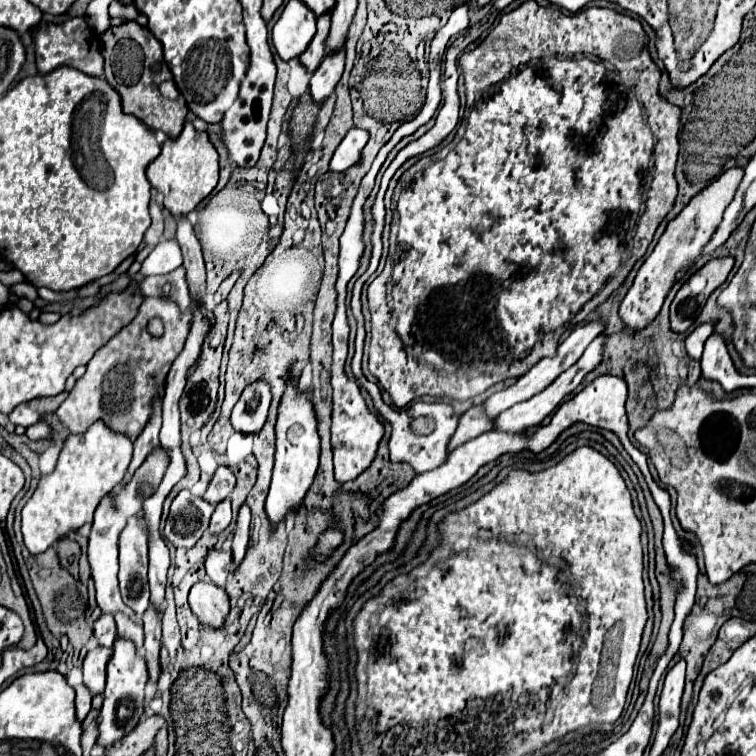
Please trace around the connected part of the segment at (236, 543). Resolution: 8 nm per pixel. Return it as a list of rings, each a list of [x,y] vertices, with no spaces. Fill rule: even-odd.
[[[245,503],[239,511],[237,529],[235,529],[235,537],[233,537],[233,565],[235,567],[241,565],[241,559],[245,557],[245,553],[249,549],[249,523],[251,523],[251,511],[249,511],[249,505]]]

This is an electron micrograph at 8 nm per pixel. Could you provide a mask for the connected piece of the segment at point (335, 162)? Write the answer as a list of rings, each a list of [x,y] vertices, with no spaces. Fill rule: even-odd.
[[[349,129],[349,133],[343,137],[343,141],[339,143],[339,147],[335,149],[333,153],[333,159],[331,159],[331,169],[333,171],[345,171],[349,169],[353,163],[359,161],[361,157],[361,149],[365,147],[365,143],[369,141],[367,139],[367,131],[365,129]]]

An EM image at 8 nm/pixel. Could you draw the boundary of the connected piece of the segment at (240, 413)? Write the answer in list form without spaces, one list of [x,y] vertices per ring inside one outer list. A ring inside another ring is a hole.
[[[265,381],[251,383],[231,413],[231,425],[239,433],[257,435],[267,421],[267,411],[271,405],[271,391]]]

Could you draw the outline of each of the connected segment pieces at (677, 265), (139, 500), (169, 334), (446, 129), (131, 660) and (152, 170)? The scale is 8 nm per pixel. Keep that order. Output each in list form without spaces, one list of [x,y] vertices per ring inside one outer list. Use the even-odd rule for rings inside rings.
[[[731,167],[727,169],[721,177],[717,177],[713,183],[709,183],[707,187],[703,187],[695,197],[689,199],[689,203],[685,205],[685,209],[667,223],[657,247],[653,249],[653,253],[645,259],[645,263],[641,265],[641,269],[637,271],[637,277],[631,285],[631,289],[627,291],[625,299],[621,301],[619,307],[619,317],[625,323],[627,329],[631,331],[639,331],[645,329],[661,311],[665,297],[669,295],[671,287],[675,285],[675,277],[681,269],[689,267],[705,249],[705,245],[711,241],[713,233],[717,231],[721,217],[727,209],[727,205],[733,201],[737,185],[741,183],[745,171],[743,167]]]
[[[159,445],[155,447],[149,457],[143,461],[143,465],[133,473],[133,477],[117,487],[115,491],[111,491],[97,507],[95,511],[95,521],[93,521],[93,531],[91,531],[91,537],[89,537],[89,565],[91,565],[91,575],[95,579],[95,589],[97,589],[97,605],[103,613],[111,613],[115,615],[117,611],[121,613],[127,613],[129,619],[133,619],[137,625],[141,625],[143,621],[137,617],[137,613],[133,609],[129,609],[123,601],[121,601],[121,593],[119,593],[119,583],[117,583],[117,569],[119,569],[119,563],[117,563],[117,545],[119,545],[119,535],[121,531],[125,529],[129,517],[137,515],[143,507],[143,501],[149,499],[159,483],[163,481],[163,475],[169,467],[169,451]]]
[[[145,297],[137,317],[113,335],[89,361],[87,371],[77,379],[69,397],[59,405],[57,417],[71,433],[85,433],[97,419],[103,419],[111,429],[129,433],[131,441],[137,439],[145,421],[149,421],[149,405],[153,401],[153,389],[165,379],[169,365],[181,353],[191,325],[191,309],[181,313],[173,301]],[[159,317],[163,321],[163,335],[153,337],[147,331],[149,319]]]
[[[447,77],[445,79],[445,87],[443,87],[443,97],[445,97],[445,105],[441,107],[439,115],[437,115],[437,121],[435,125],[419,139],[411,141],[409,145],[405,145],[397,157],[393,159],[391,167],[393,171],[397,171],[397,167],[401,167],[409,157],[415,157],[415,155],[421,155],[425,153],[427,149],[439,145],[457,125],[459,121],[459,95],[457,95],[457,85],[455,85],[455,77]]]
[[[117,639],[113,645],[113,657],[107,665],[107,687],[105,687],[105,701],[99,713],[99,739],[97,745],[107,749],[129,735],[137,723],[141,713],[145,711],[145,683],[147,683],[147,667],[145,657],[137,653],[135,645],[127,639]]]
[[[185,121],[179,137],[167,137],[159,157],[149,163],[147,179],[151,187],[155,187],[163,195],[163,205],[167,211],[171,211],[175,217],[187,215],[215,189],[219,181],[219,153],[211,143],[209,133],[197,133],[193,123]]]

